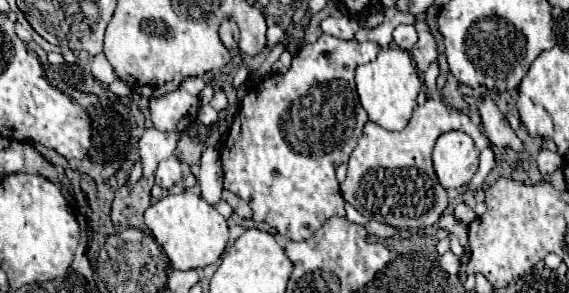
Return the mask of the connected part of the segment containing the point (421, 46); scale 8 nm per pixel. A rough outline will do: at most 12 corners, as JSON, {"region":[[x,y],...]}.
{"region":[[416,23],[418,43],[412,47],[418,73],[436,61],[436,41],[426,23]]}

